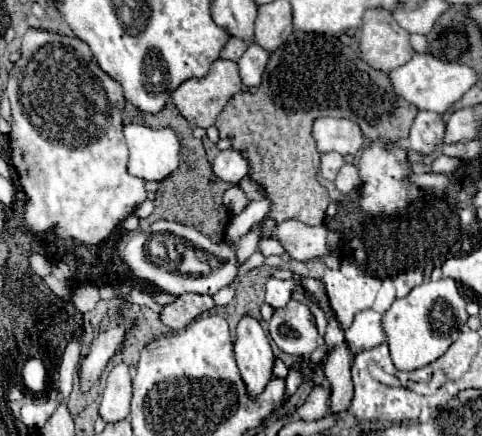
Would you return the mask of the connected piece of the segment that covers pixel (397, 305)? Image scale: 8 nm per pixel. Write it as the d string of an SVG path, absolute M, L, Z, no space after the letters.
M452 278L424 282L416 286L406 298L394 300L394 304L384 314L384 332L388 336L394 366L398 370L416 370L438 360L458 338L466 320L466 302L460 296L458 284Z

